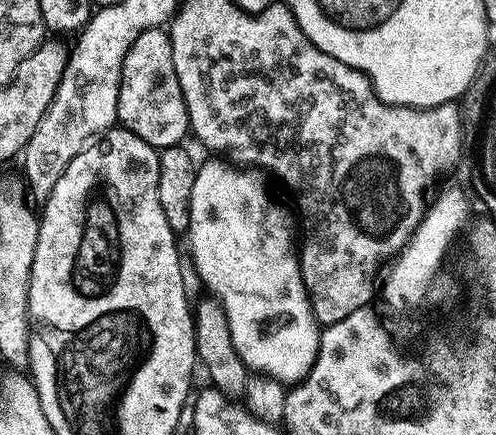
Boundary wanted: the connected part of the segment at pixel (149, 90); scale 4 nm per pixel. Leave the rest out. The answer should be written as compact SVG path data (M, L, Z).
M153 27L132 41L132 49L128 49L120 73L118 123L156 149L177 147L188 135L190 118L180 81L176 81L176 65L172 65L169 30Z

